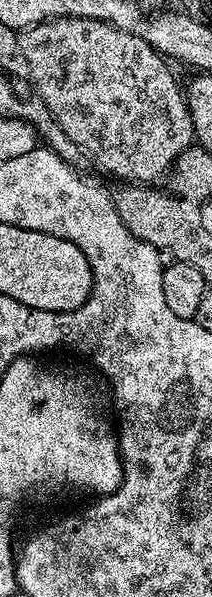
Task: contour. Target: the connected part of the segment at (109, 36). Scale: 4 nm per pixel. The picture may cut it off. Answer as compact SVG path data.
M52 18L48 22L41 22L30 26L18 34L20 52L24 52L24 60L28 60L30 78L34 82L38 95L50 109L50 115L57 120L60 128L87 155L94 157L94 162L106 174L119 178L122 184L158 184L169 175L174 162L195 141L192 116L186 107L183 87L178 86L174 74L169 70L167 59L159 54L141 38L134 30L121 30L110 22L101 22L91 18Z

